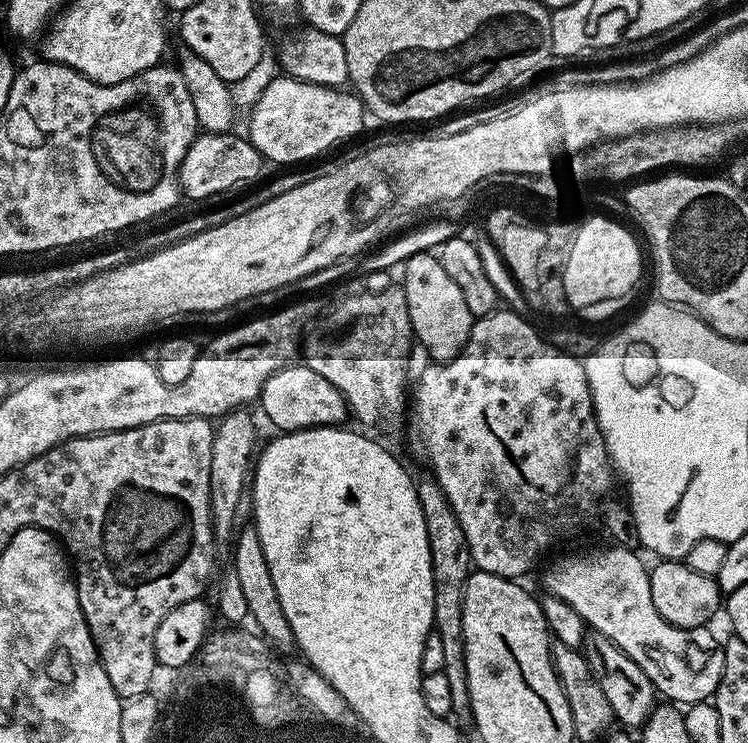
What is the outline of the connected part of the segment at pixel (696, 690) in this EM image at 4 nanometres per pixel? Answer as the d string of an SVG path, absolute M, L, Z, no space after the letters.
M609 547L576 552L554 561L544 572L543 591L574 606L591 631L601 632L614 646L634 658L665 701L687 706L715 697L724 669L721 641L716 641L715 634L708 632L707 627L679 628L666 622L658 614L658 606L654 606L646 564L644 568L633 549Z

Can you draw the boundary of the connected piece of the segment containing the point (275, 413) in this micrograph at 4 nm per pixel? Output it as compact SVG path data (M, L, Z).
M293 362L278 370L264 383L260 391L259 407L264 407L268 420L277 433L297 432L303 428L335 428L349 419L350 413L344 396L322 374L314 374L303 362Z

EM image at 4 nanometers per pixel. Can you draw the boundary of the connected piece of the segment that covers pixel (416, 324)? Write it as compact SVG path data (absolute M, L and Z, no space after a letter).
M432 252L414 254L402 265L404 281L402 287L406 294L406 310L410 318L412 334L417 345L428 351L428 360L443 362L452 360L466 346L474 317L466 307L462 289L450 279L450 274L442 270L439 255Z

